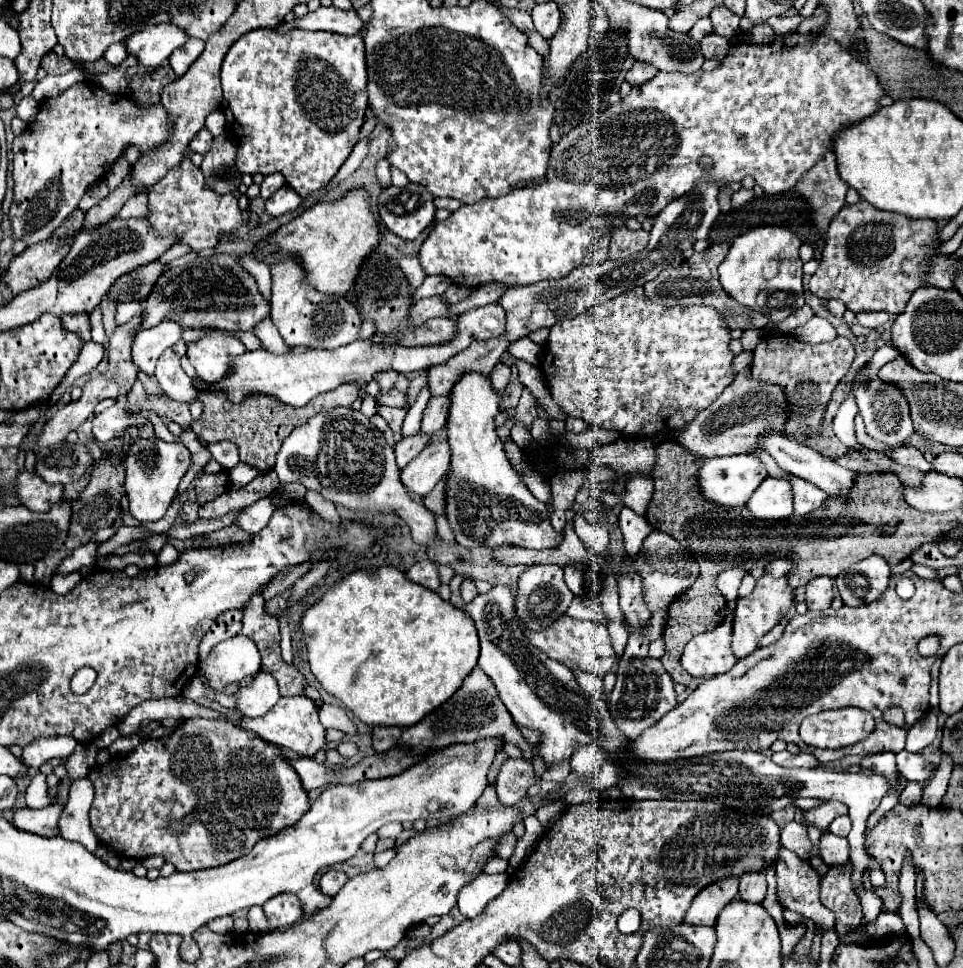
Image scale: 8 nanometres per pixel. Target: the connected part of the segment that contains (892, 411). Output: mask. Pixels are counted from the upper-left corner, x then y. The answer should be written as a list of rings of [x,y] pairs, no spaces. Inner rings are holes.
[[[872,379],[866,387],[858,387],[856,403],[858,403],[858,411],[864,417],[866,433],[872,439],[882,441],[884,445],[888,445],[888,449],[902,447],[912,437],[914,427],[912,427],[912,421],[910,421],[908,403],[906,403],[904,395],[894,385],[888,385],[884,381],[880,381],[880,379]]]

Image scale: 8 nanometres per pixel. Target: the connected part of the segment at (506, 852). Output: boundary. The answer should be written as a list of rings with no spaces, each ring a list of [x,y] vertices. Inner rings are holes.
[[[508,832],[502,839],[500,839],[500,845],[498,845],[498,856],[507,862],[510,861],[510,858],[515,850],[517,843],[517,838],[513,832]]]

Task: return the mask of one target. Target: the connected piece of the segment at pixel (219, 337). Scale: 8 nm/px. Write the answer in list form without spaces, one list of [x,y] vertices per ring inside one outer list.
[[[212,331],[204,339],[196,343],[188,343],[188,359],[198,373],[198,379],[206,383],[216,383],[226,375],[226,367],[230,367],[230,359],[234,355],[242,355],[246,347],[242,341],[222,335],[220,331]]]

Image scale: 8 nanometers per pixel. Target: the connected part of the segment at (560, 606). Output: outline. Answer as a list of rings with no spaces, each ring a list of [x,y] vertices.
[[[534,565],[528,571],[524,571],[518,579],[516,611],[518,611],[518,617],[526,623],[526,627],[532,631],[550,627],[550,623],[562,617],[562,613],[568,609],[572,599],[574,595],[564,583],[564,569],[558,565]]]

